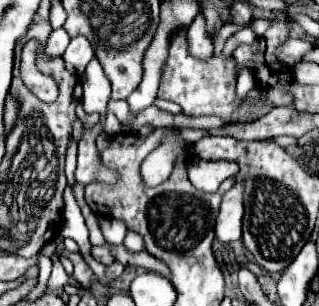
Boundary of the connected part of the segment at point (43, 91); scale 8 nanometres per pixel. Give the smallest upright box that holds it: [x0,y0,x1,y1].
[20,40,58,102]

